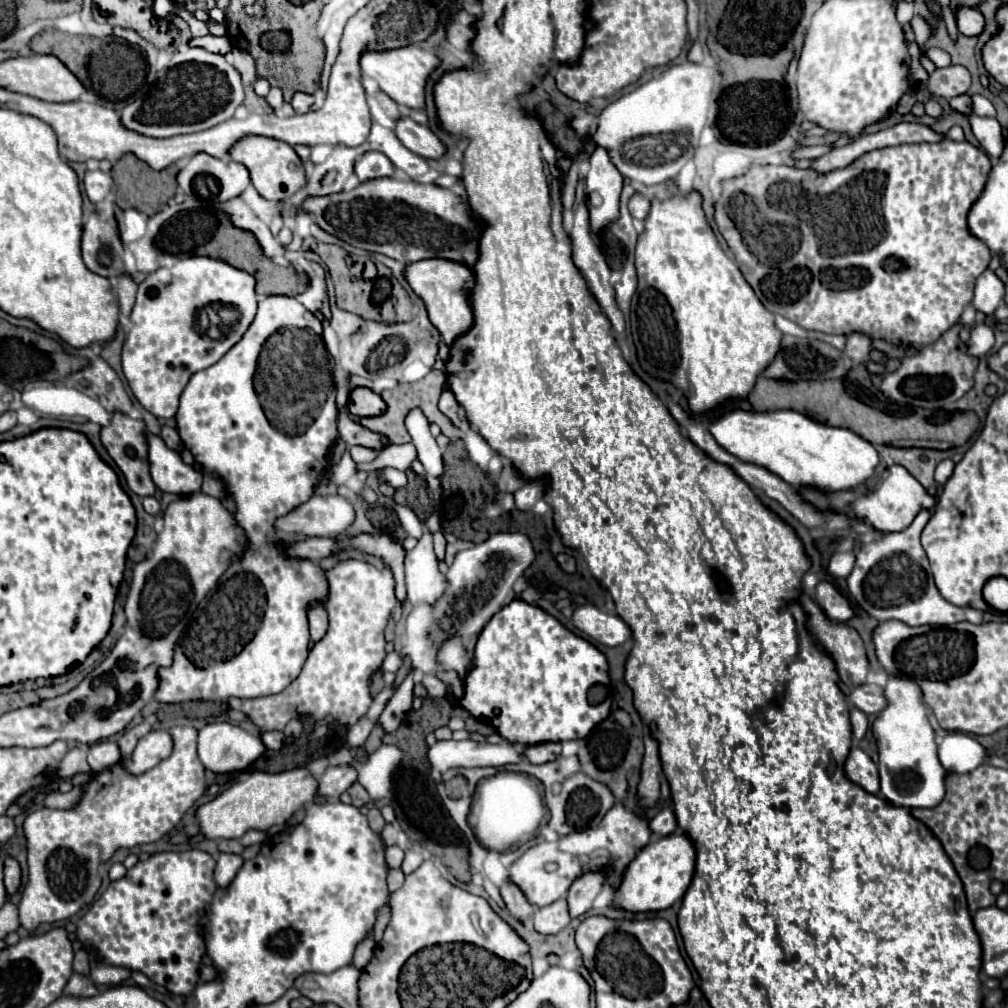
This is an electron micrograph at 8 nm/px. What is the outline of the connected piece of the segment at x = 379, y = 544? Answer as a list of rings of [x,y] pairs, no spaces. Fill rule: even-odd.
[[[379,533],[379,535],[357,535],[353,537],[351,545],[359,551],[365,551],[365,553],[371,553],[371,555],[379,555],[385,565],[393,571],[395,575],[395,595],[399,599],[399,603],[403,605],[405,599],[407,599],[407,589],[405,589],[405,573],[403,573],[403,557],[405,557],[405,551],[401,549],[401,545],[397,541],[391,539],[389,533]]]

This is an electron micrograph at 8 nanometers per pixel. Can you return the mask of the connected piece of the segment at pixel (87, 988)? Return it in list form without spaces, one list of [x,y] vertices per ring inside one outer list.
[[[73,973],[73,975],[71,975],[71,979],[69,979],[69,983],[65,985],[63,993],[65,993],[65,995],[81,995],[81,997],[93,997],[93,995],[97,995],[99,991],[97,991],[95,983],[93,983],[93,981],[91,981],[87,975]]]

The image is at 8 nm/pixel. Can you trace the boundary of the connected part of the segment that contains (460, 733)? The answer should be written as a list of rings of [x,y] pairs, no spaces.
[[[463,729],[453,732],[452,739],[465,741],[437,741],[429,749],[431,767],[439,771],[451,767],[503,767],[525,759],[524,745],[509,743],[497,733],[486,737],[488,743],[468,738],[470,733]]]

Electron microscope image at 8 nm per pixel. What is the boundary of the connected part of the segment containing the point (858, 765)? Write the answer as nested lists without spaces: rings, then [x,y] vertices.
[[[859,747],[849,751],[849,757],[845,761],[845,775],[863,787],[865,791],[877,795],[879,793],[879,775],[877,775],[877,765],[871,761],[871,757],[861,751]]]

